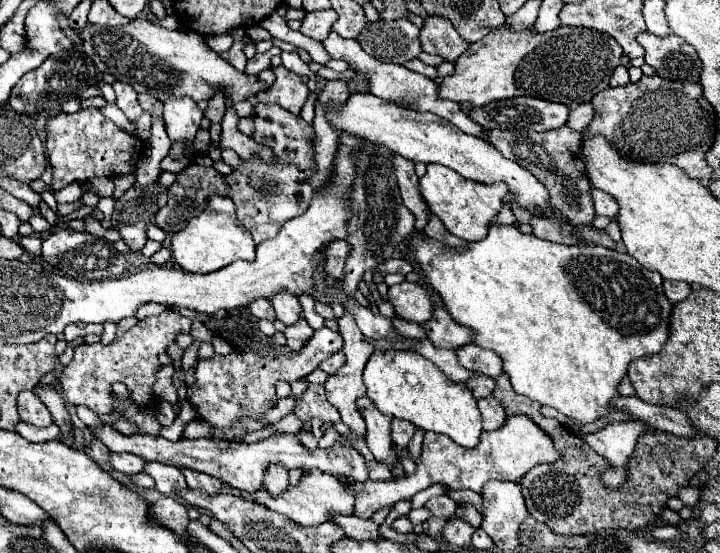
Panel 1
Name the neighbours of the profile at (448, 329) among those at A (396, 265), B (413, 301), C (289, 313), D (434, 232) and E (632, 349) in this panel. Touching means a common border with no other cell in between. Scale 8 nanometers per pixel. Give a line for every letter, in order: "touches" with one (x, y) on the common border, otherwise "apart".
A: apart
B: touches (433, 314)
C: apart
D: apart
E: touches (457, 321)

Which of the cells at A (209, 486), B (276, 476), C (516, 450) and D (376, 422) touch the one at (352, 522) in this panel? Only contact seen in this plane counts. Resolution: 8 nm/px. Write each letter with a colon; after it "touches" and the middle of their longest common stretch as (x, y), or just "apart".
A: apart
B: apart
C: touches (361, 518)
D: apart

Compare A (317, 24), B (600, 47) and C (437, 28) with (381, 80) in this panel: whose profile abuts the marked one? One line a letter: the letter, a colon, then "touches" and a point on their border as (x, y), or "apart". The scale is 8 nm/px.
A: touches (327, 36)
B: touches (446, 99)
C: apart

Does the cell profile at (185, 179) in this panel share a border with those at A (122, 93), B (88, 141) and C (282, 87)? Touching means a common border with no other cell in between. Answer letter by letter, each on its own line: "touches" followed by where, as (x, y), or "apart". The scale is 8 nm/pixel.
A: apart
B: apart
C: apart

